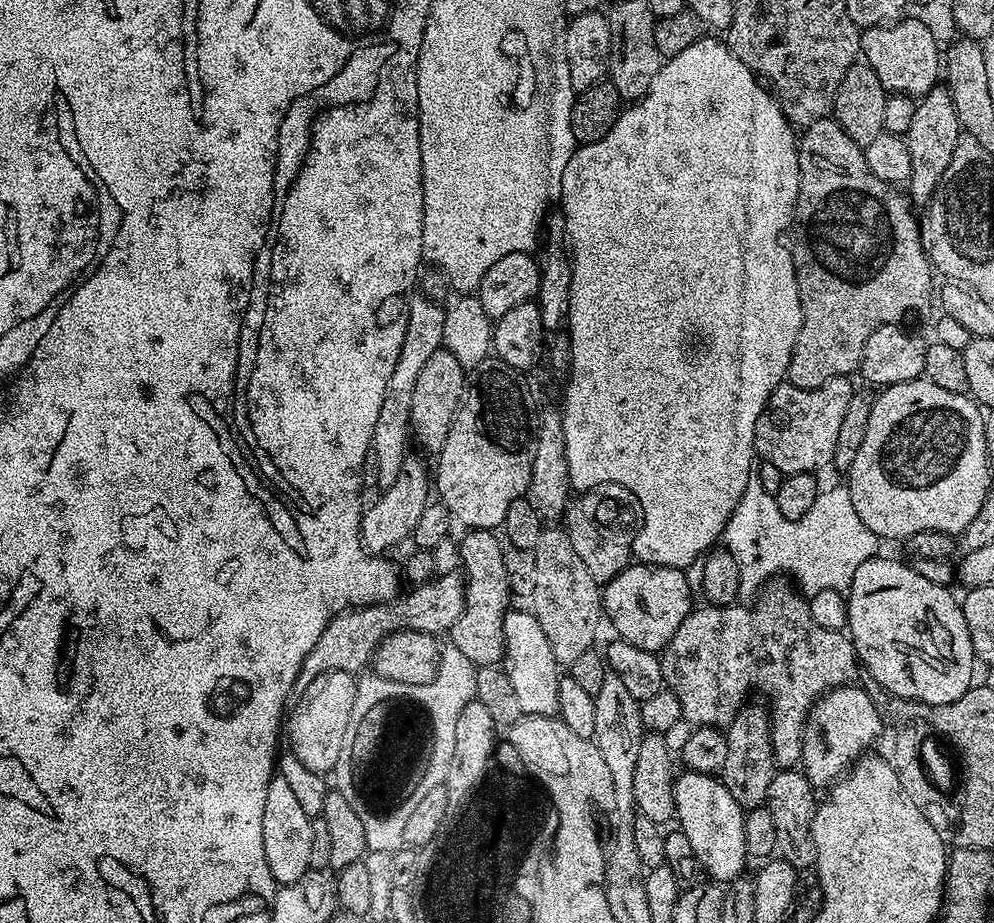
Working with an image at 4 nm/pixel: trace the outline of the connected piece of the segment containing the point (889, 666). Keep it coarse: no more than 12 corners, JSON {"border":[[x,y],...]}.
{"border":[[911,563],[854,570],[846,632],[881,690],[955,705],[961,601]]}

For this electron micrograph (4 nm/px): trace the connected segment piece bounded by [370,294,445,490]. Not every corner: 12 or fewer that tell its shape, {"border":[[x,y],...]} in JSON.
{"border":[[416,294],[386,382],[371,459],[383,490],[409,459],[410,406],[443,345],[445,309]]}

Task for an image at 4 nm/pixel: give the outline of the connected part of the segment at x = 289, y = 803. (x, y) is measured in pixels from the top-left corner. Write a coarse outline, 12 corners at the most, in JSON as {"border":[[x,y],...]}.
{"border":[[273,775],[263,848],[279,885],[309,871],[313,819]]}

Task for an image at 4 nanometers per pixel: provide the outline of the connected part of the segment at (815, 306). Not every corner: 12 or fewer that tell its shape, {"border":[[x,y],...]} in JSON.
{"border":[[835,118],[798,140],[802,326],[786,380],[859,373],[927,306],[899,187]]}

